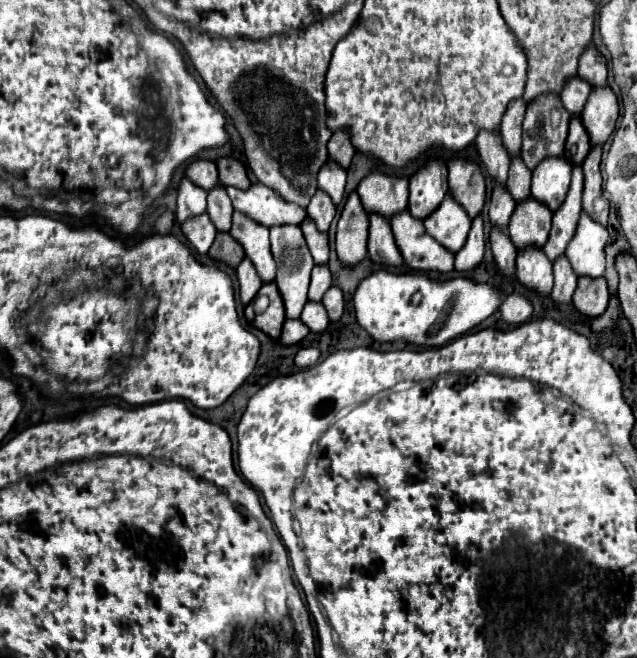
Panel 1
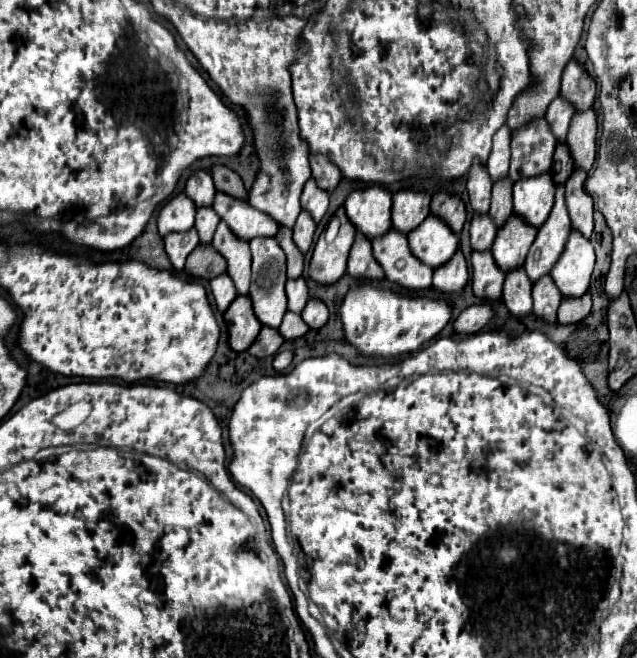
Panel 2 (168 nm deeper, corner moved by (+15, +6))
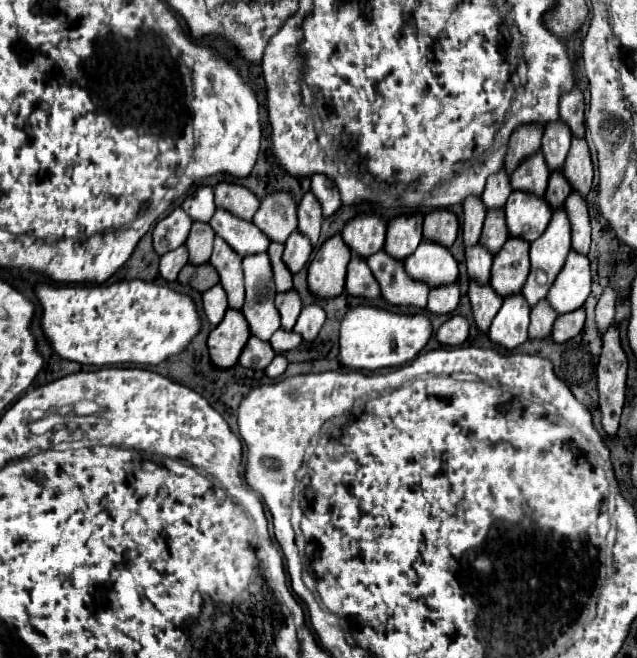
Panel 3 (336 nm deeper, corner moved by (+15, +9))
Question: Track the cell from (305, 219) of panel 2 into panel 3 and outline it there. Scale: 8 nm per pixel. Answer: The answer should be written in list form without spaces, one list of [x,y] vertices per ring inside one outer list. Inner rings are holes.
[[[295,231],[289,239],[287,239],[287,243],[285,243],[285,251],[283,251],[283,263],[287,265],[287,269],[295,275],[295,273],[299,273],[305,265],[307,265],[307,261],[309,261],[309,257],[311,257],[311,243],[309,243],[309,239],[305,239],[305,235],[301,235],[299,231]]]

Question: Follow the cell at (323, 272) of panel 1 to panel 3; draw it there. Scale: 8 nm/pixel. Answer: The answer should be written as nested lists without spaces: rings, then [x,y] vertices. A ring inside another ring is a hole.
[[[291,289],[285,295],[277,295],[275,297],[275,307],[281,315],[281,329],[291,331],[299,313],[301,313],[301,299],[299,299],[297,291]]]

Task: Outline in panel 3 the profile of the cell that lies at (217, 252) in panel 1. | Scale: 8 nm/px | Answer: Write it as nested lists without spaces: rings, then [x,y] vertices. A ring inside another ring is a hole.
[[[209,263],[201,265],[201,267],[193,267],[193,265],[185,265],[179,273],[179,283],[181,285],[189,285],[191,289],[205,293],[207,289],[215,287],[219,283],[217,273],[213,271],[213,267],[209,267]]]

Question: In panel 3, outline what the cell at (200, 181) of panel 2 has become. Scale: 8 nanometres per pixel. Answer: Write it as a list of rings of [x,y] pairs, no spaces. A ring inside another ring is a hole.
[[[199,187],[193,195],[189,195],[185,199],[185,203],[181,207],[193,221],[209,223],[215,209],[217,209],[213,203],[213,189],[211,187]]]

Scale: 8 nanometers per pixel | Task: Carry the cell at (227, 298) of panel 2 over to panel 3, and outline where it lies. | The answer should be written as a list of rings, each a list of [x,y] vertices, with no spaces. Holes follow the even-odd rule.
[[[221,285],[211,287],[209,291],[203,293],[203,311],[207,321],[215,327],[221,323],[225,311],[227,311],[227,303],[225,303],[225,291]]]

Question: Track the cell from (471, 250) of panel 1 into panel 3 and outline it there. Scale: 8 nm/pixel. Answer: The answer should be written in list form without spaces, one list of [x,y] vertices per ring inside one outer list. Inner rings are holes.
[[[453,283],[451,287],[437,287],[429,293],[427,311],[433,315],[447,315],[451,313],[459,303],[459,287]]]

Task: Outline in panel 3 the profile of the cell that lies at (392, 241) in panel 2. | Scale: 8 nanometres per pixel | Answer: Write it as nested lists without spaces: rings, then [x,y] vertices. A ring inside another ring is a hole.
[[[379,251],[377,255],[371,255],[367,263],[381,287],[383,299],[389,305],[425,309],[429,287],[425,287],[425,283],[417,283],[415,279],[409,279],[405,275],[401,261],[391,259],[385,251]]]

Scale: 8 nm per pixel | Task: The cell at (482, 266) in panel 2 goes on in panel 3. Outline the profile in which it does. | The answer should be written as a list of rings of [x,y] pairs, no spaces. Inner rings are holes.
[[[477,283],[469,285],[469,301],[471,301],[471,309],[473,309],[473,319],[479,331],[487,333],[493,317],[497,315],[503,299],[491,289],[491,285],[487,287],[477,287]]]

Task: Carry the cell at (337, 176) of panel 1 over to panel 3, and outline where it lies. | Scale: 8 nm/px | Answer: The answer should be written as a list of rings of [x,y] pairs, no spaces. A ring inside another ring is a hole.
[[[311,191],[303,197],[303,201],[297,209],[297,215],[299,215],[299,231],[305,237],[309,237],[311,245],[315,247],[323,219],[321,219],[321,207],[317,207],[317,199],[313,199]]]

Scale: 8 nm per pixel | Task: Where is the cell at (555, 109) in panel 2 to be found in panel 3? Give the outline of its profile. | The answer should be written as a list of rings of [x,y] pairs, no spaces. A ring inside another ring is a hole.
[[[549,123],[549,127],[545,127],[543,133],[543,145],[541,145],[541,153],[545,157],[545,163],[549,167],[549,171],[559,171],[563,167],[563,161],[567,157],[567,151],[571,147],[571,135],[569,131],[565,131],[565,127],[561,127],[561,123]]]

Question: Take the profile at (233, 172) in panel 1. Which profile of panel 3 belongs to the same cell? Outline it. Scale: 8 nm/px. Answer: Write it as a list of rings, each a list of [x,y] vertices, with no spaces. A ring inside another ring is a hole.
[[[219,183],[215,187],[215,205],[243,221],[251,221],[255,211],[259,209],[259,199],[243,185]]]

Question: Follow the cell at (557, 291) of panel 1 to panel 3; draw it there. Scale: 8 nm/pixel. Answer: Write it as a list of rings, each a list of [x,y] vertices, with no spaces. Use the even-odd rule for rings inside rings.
[[[547,301],[537,303],[537,305],[531,309],[529,339],[545,339],[545,337],[549,337],[555,319],[557,319],[557,313],[549,307]]]

